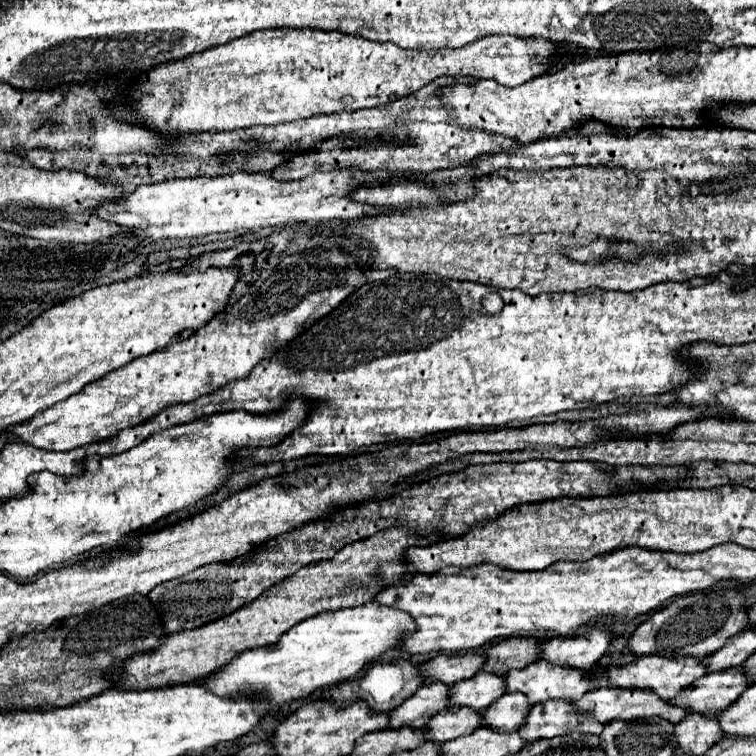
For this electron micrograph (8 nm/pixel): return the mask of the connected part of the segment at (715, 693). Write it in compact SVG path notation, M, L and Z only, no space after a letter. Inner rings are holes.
M731 667L703 675L699 681L683 689L683 693L669 699L669 703L687 711L717 715L719 711L727 709L727 705L735 703L747 687L749 675L743 673L741 667Z

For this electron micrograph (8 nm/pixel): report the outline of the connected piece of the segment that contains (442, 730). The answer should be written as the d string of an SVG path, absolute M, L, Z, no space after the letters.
M447 707L427 723L427 739L445 743L473 733L477 727L481 727L481 721L481 713L471 707Z

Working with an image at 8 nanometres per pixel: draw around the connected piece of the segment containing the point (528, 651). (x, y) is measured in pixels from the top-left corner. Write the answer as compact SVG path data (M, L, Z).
M533 637L505 639L483 653L487 657L487 665L483 669L491 673L499 673L499 675L507 675L507 671L511 669L523 669L537 661L539 647L541 643Z

